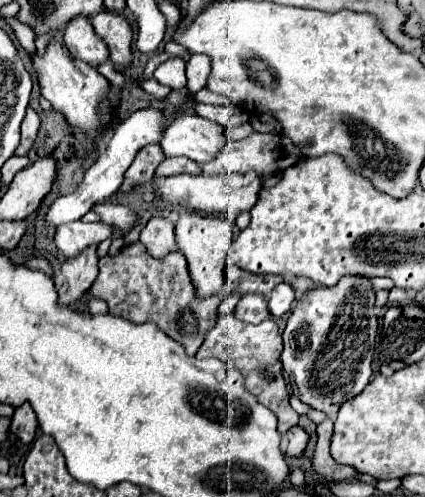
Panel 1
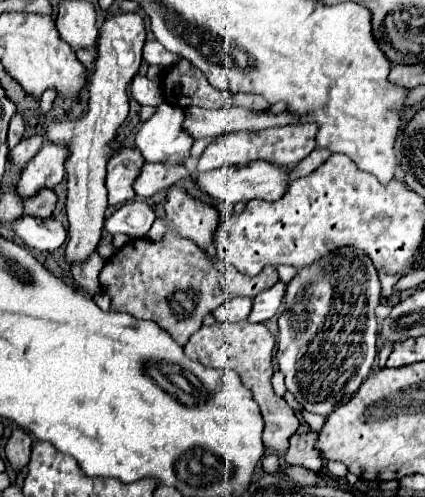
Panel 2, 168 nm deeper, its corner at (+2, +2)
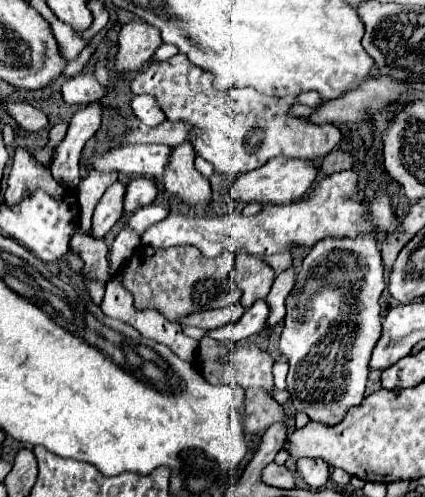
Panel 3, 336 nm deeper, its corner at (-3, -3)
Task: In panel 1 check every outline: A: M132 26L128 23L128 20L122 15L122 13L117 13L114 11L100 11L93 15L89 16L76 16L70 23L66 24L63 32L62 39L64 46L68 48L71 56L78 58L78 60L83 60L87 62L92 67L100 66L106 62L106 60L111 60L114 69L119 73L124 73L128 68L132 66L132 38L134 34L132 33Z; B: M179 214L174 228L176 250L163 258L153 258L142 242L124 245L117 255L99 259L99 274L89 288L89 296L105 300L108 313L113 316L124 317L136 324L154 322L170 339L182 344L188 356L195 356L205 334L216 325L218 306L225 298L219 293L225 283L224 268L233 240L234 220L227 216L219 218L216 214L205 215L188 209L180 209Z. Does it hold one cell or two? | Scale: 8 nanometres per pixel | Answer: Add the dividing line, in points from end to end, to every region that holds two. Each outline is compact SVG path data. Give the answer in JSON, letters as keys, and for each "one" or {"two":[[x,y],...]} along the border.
{"A":{"two":[[90,18],[93,30],[107,47],[109,58]]},"B":{"two":[[177,249],[185,258],[194,291],[200,297],[213,294],[218,295]]}}

